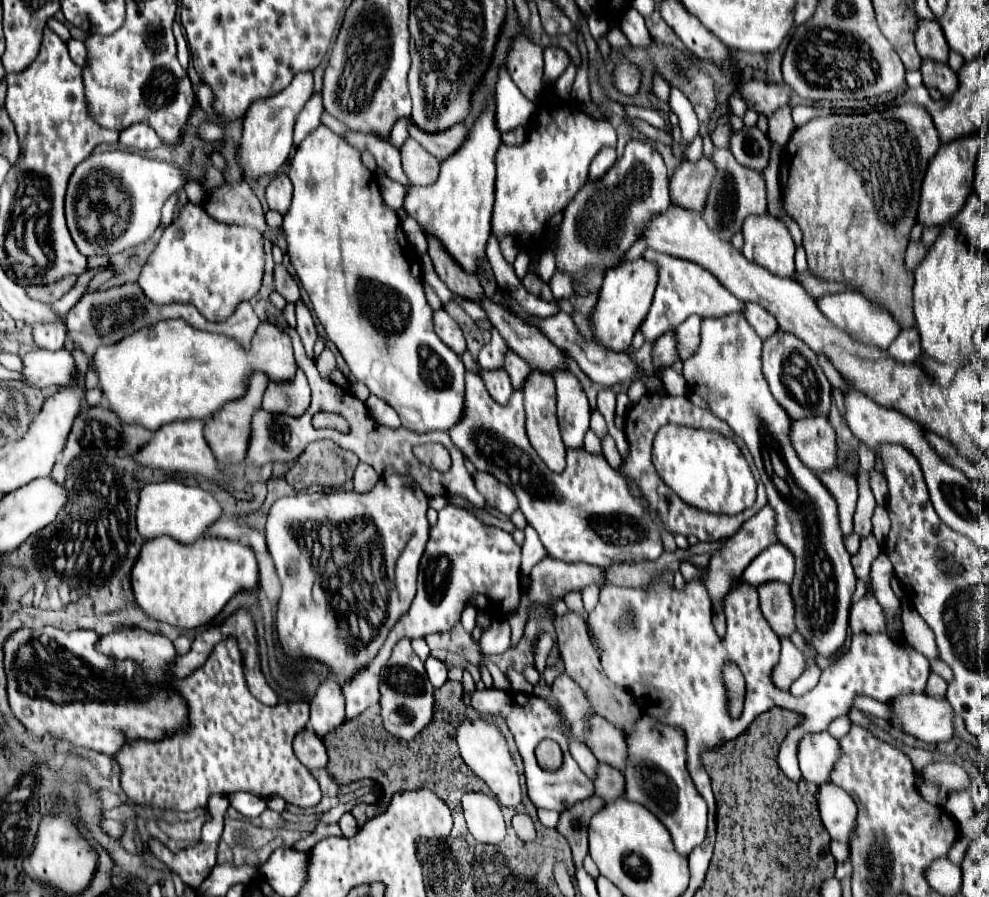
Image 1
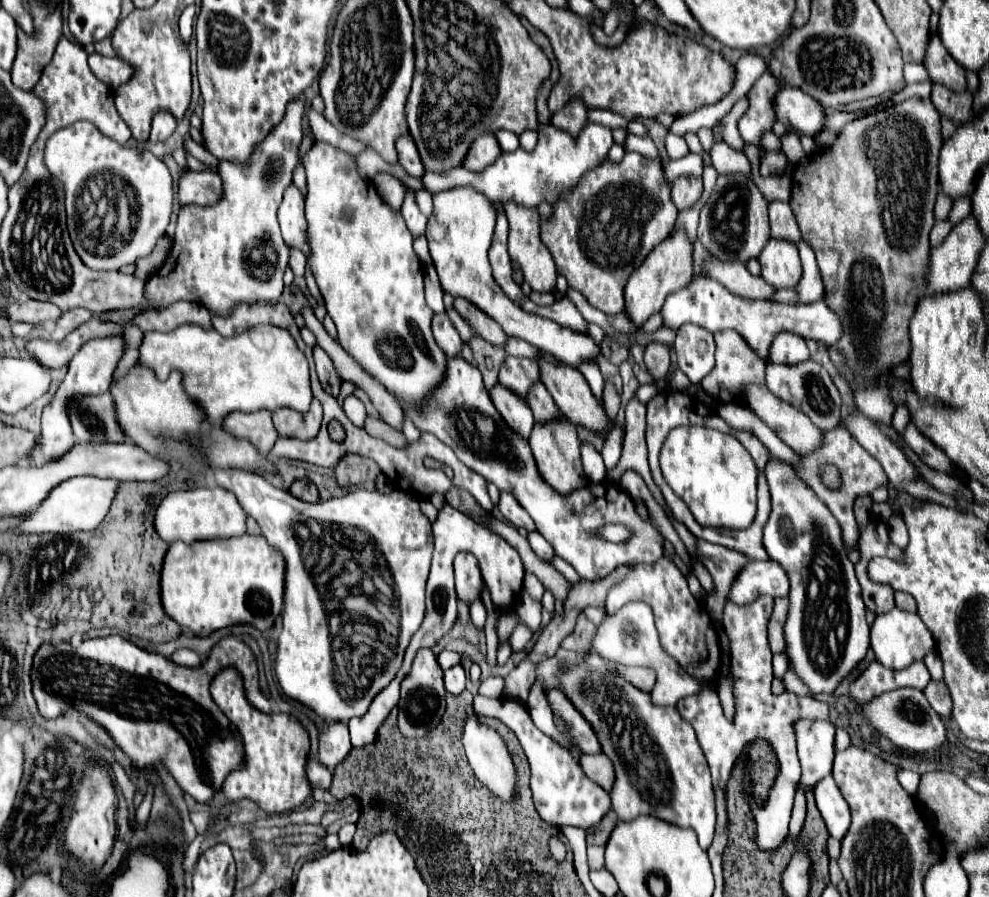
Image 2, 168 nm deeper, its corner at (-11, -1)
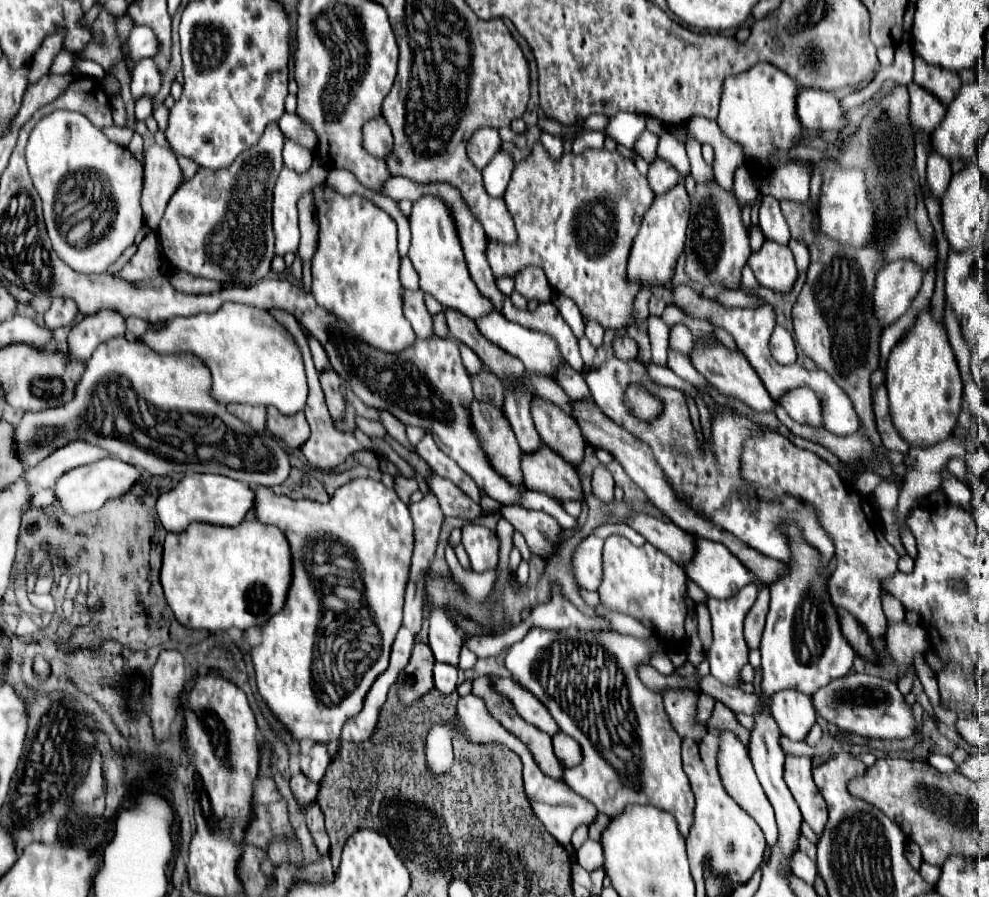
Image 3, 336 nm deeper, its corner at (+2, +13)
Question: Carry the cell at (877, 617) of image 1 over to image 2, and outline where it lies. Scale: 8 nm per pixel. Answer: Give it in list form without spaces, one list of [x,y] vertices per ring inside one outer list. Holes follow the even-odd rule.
[[[894,607],[882,615],[876,615],[870,627],[870,645],[880,663],[884,663],[890,669],[902,669],[908,667],[912,661],[924,659],[924,655],[934,647],[934,637],[926,629],[918,613],[910,613]]]

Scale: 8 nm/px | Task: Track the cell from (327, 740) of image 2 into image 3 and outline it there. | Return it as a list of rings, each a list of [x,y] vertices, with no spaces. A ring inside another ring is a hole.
[[[311,745],[309,753],[301,753],[301,773],[313,781],[321,783],[325,777],[325,769],[329,765],[329,755],[327,755],[327,745]]]

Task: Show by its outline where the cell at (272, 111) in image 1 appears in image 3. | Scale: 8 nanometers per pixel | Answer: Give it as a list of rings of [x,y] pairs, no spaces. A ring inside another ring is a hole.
[[[273,123],[253,149],[247,149],[229,165],[217,173],[209,173],[199,169],[193,181],[185,181],[169,199],[165,215],[159,225],[159,237],[163,245],[163,253],[167,263],[173,269],[187,271],[195,277],[217,279],[221,283],[241,283],[251,285],[259,279],[265,279],[271,271],[271,259],[275,255],[273,249],[273,229],[271,229],[271,201],[273,201],[273,185],[283,167],[281,151],[283,151],[283,133],[279,125]]]

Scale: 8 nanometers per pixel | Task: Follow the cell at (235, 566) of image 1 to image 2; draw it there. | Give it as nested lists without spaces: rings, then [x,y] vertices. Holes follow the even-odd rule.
[[[240,535],[230,539],[212,539],[186,545],[176,541],[166,551],[162,571],[160,571],[160,599],[168,617],[172,617],[180,627],[188,627],[194,635],[206,637],[216,629],[232,627],[236,623],[254,623],[256,629],[268,631],[284,603],[284,559],[268,545],[262,535]]]

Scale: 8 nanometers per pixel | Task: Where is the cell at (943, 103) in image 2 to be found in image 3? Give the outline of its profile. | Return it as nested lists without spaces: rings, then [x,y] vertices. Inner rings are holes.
[[[909,85],[909,95],[911,95],[911,109],[909,109],[909,119],[911,127],[917,131],[933,133],[933,129],[943,121],[945,117],[945,107],[935,99],[925,93],[919,85]]]

